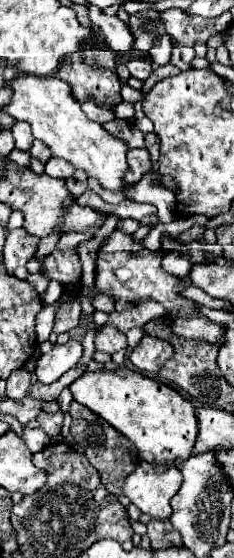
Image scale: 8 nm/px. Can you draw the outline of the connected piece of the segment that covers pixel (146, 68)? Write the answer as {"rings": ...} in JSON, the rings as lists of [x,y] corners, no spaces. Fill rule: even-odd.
{"rings":[[[132,56],[126,66],[130,74],[138,80],[146,80],[152,74],[152,60],[148,56]]]}

